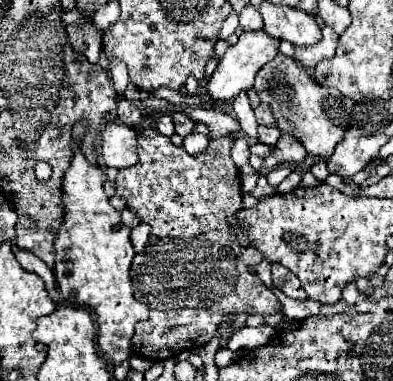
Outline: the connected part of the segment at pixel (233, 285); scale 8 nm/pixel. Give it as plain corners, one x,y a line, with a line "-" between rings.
146,116
140,124
142,134
138,136
136,148
138,162
132,168
118,172
116,194
126,200
126,206
140,216
144,224
152,226
150,244
134,256
130,270
136,296
142,296
142,302
150,308
150,318
136,326
132,350
142,356
142,338
150,338
150,330
162,330
164,326
164,344
158,346
158,354
152,354
150,360
166,360
190,346
200,348
208,344
226,314
258,312
268,316
280,310
280,302
256,274
256,264
262,260
262,254
254,250
254,246
246,248
238,244
236,212
242,208
242,188
240,170
230,158
232,136
228,134
210,140
206,152
190,156
184,148
174,146
170,138
158,134
154,122
154,116

